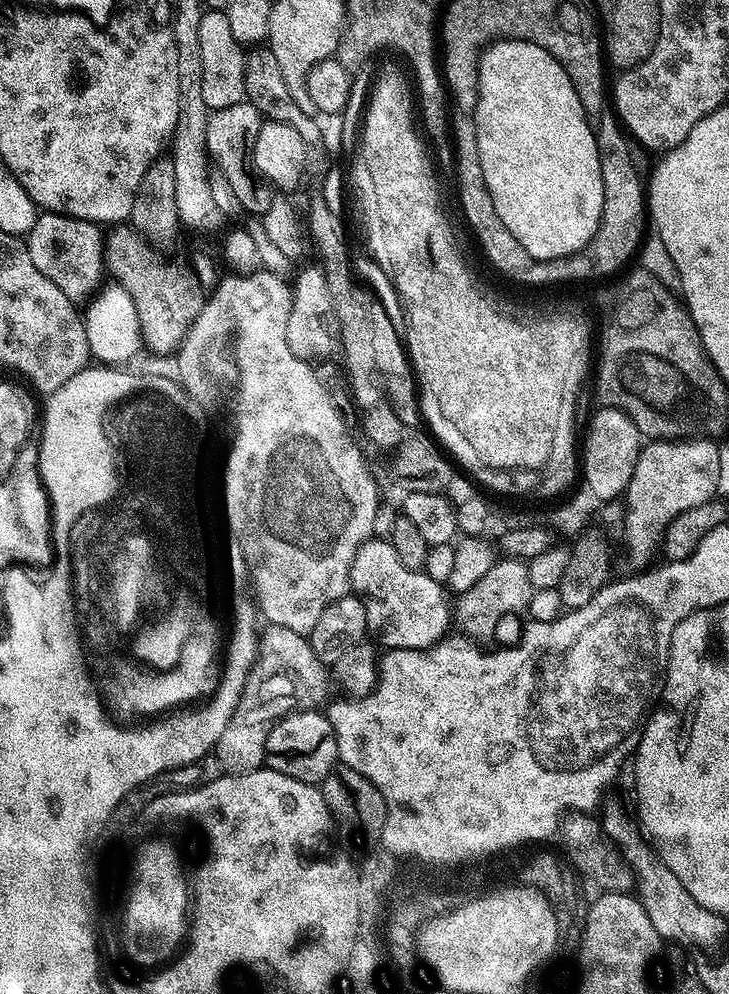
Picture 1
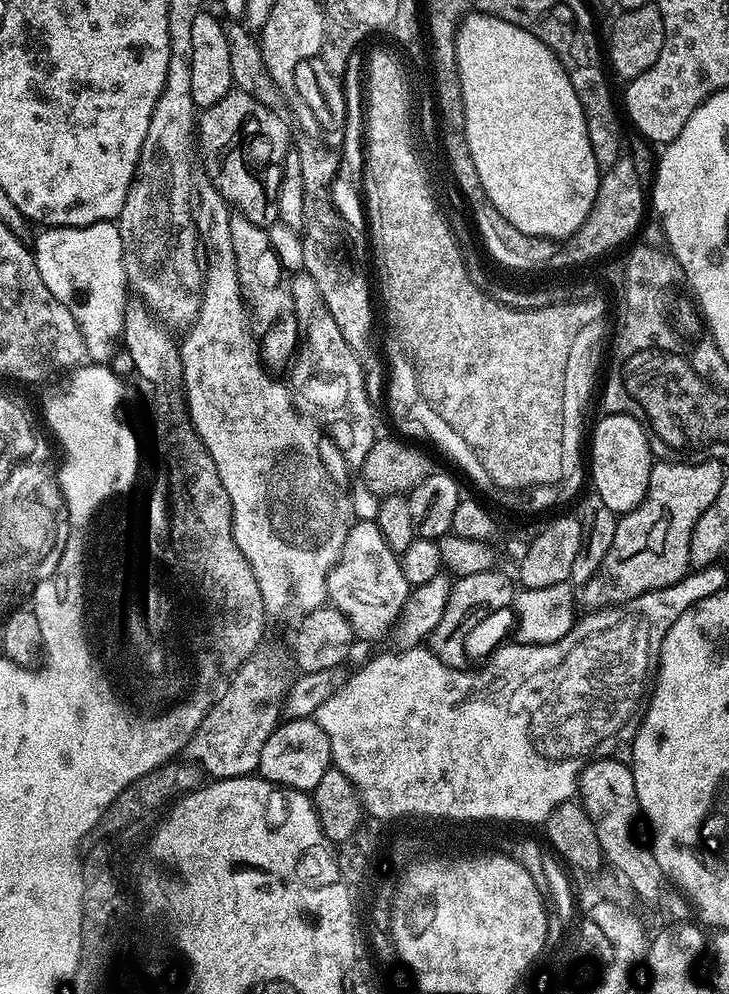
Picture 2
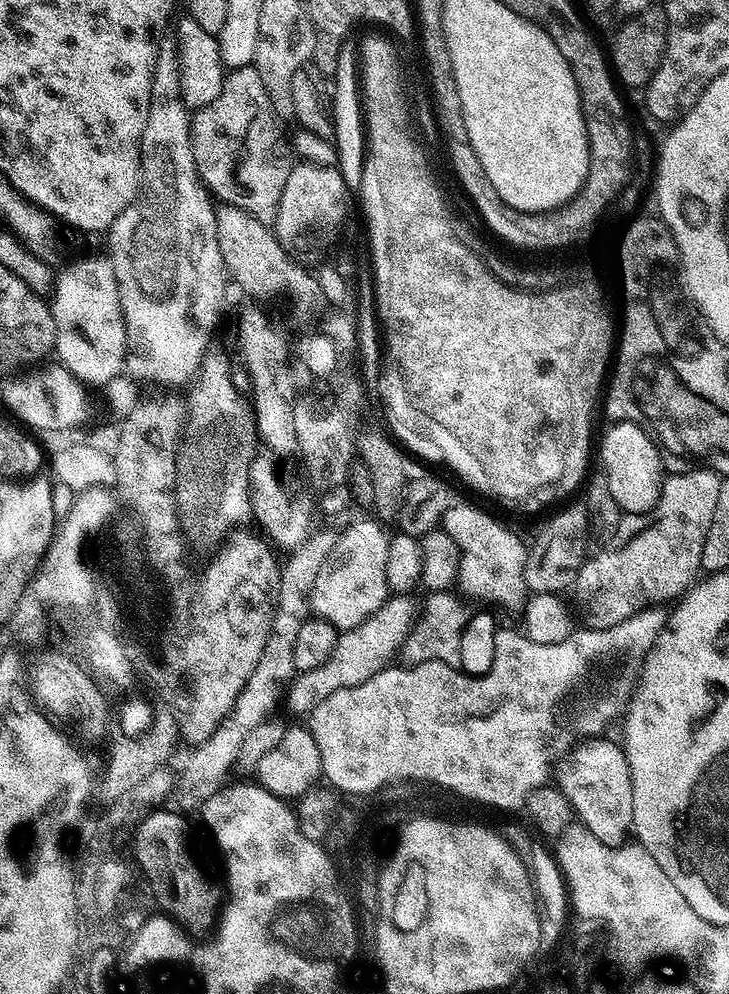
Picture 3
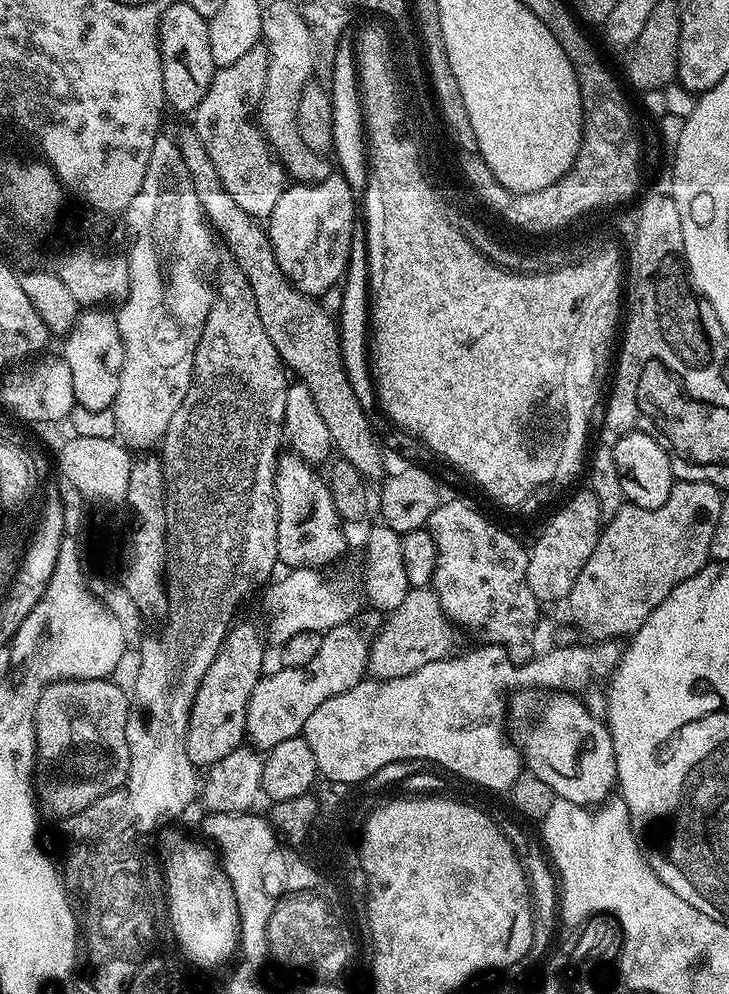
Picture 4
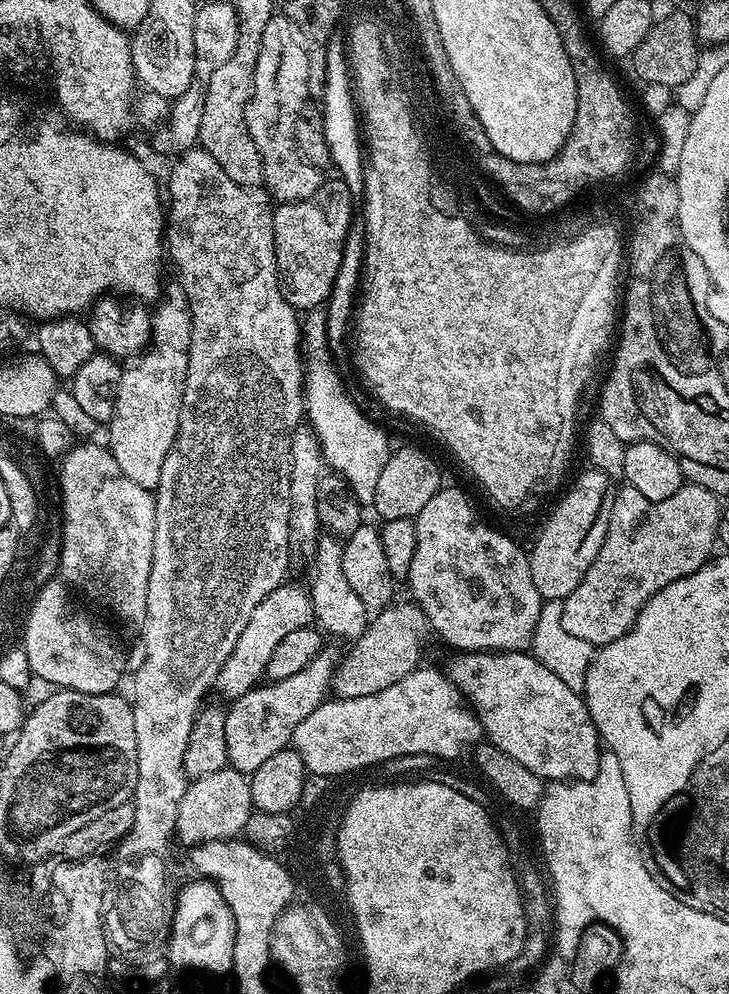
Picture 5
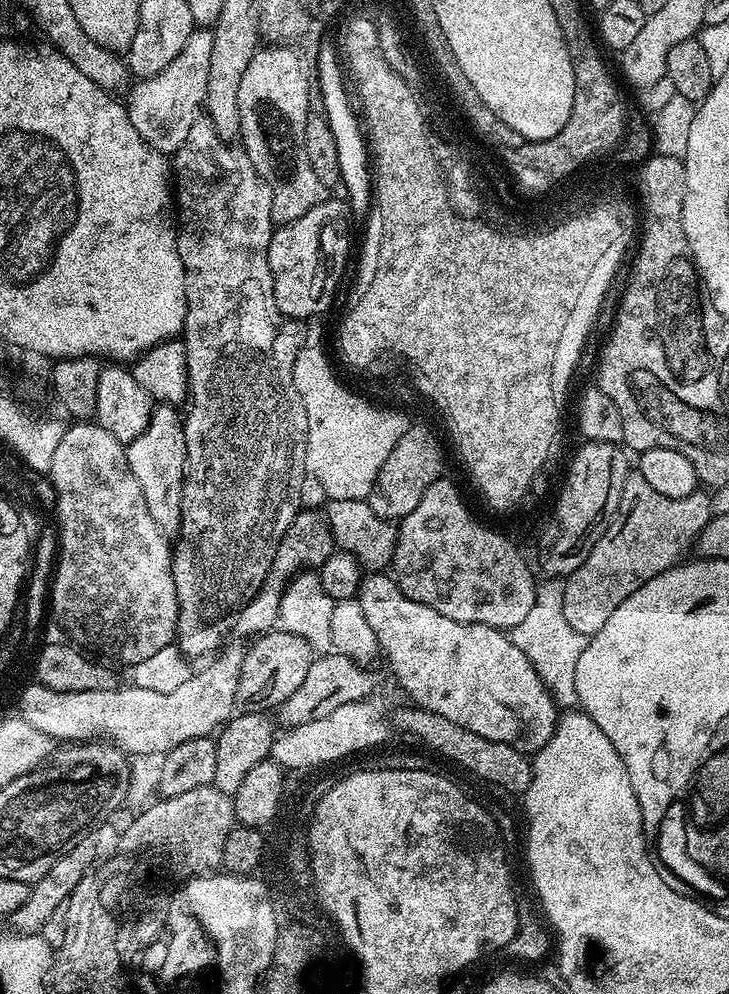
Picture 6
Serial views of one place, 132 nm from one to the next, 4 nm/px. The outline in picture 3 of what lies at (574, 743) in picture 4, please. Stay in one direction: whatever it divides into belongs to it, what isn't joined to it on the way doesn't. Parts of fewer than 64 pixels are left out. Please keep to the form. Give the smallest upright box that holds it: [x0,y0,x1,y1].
[558,738,634,848]

